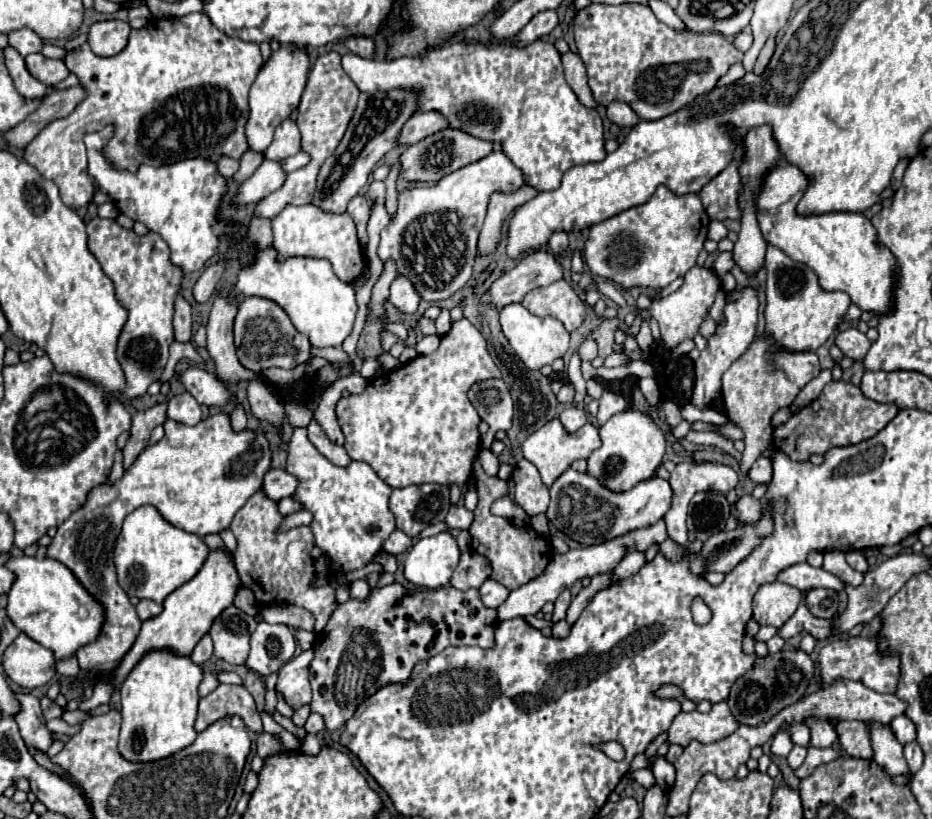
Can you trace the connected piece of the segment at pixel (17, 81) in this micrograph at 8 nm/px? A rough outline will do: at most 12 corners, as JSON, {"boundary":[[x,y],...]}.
{"boundary":[[4,48],[14,86],[24,98],[42,98],[48,88],[28,72],[24,58]]}

